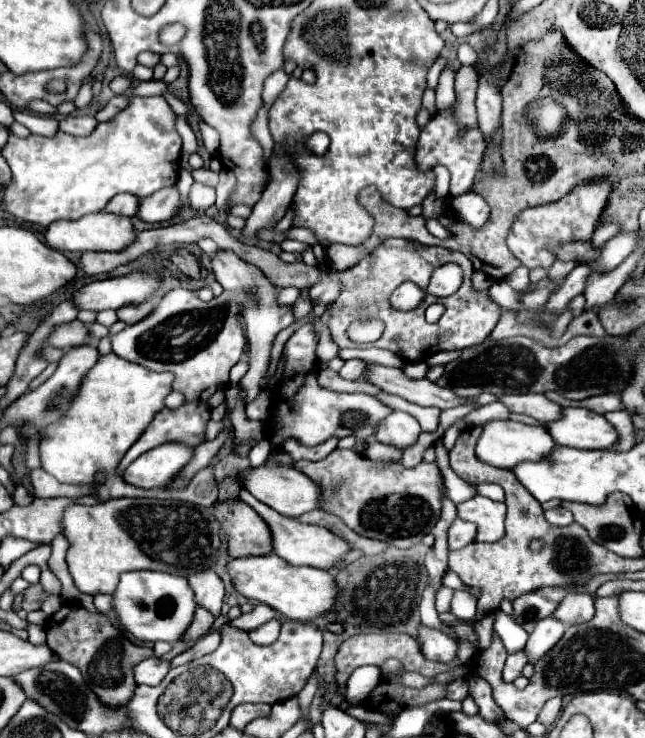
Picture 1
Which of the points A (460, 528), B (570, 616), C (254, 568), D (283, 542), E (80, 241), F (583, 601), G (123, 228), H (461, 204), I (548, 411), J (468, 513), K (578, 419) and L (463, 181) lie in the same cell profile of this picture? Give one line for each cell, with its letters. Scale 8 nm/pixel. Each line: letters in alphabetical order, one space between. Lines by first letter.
A
B F
C
D
E G
H
I
J
K
L

